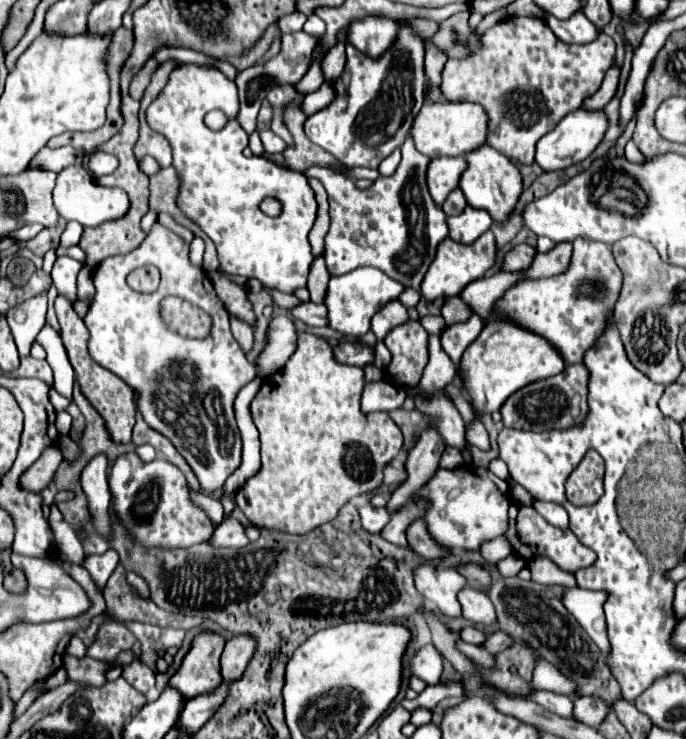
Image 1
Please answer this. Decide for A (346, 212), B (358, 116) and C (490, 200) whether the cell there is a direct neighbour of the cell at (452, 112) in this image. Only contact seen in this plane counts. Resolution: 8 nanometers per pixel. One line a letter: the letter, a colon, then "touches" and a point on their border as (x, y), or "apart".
A: touches (417, 148)
B: touches (415, 118)
C: touches (474, 149)

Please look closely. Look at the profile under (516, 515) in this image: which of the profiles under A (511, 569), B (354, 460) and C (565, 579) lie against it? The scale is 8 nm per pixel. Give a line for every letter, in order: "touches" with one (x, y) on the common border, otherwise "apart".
A: touches (519, 556)
B: apart
C: touches (553, 563)

